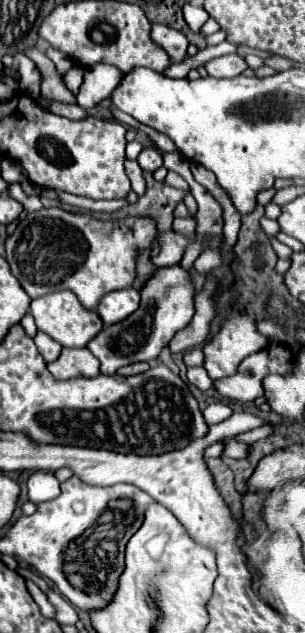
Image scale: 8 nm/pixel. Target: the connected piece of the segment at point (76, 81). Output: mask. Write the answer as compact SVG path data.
M72 67L66 75L64 75L64 83L66 87L76 95L80 91L80 85L82 85L82 75L84 75L84 69L82 67Z

